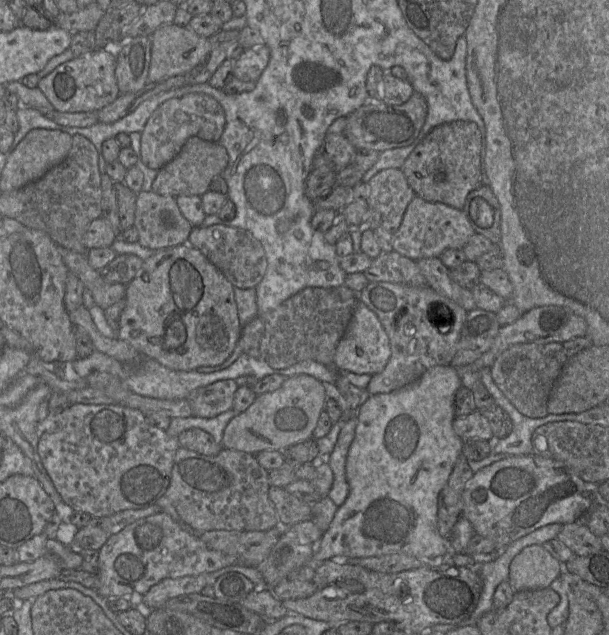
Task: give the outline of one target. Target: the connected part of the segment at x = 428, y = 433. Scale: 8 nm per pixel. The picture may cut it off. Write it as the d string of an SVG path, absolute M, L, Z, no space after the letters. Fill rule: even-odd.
M438 365L425 371L414 382L390 393L370 395L357 410L357 426L354 439L346 458L346 478L349 485L349 494L344 503L338 507L328 530L321 539L314 542L312 565L327 560L347 560L354 558L374 557L393 553L404 553L421 560L441 559L451 552L451 541L442 537L437 530L438 496L446 485L458 457L463 454L464 441L453 430L454 399L457 390L462 386L459 369L451 365Z

